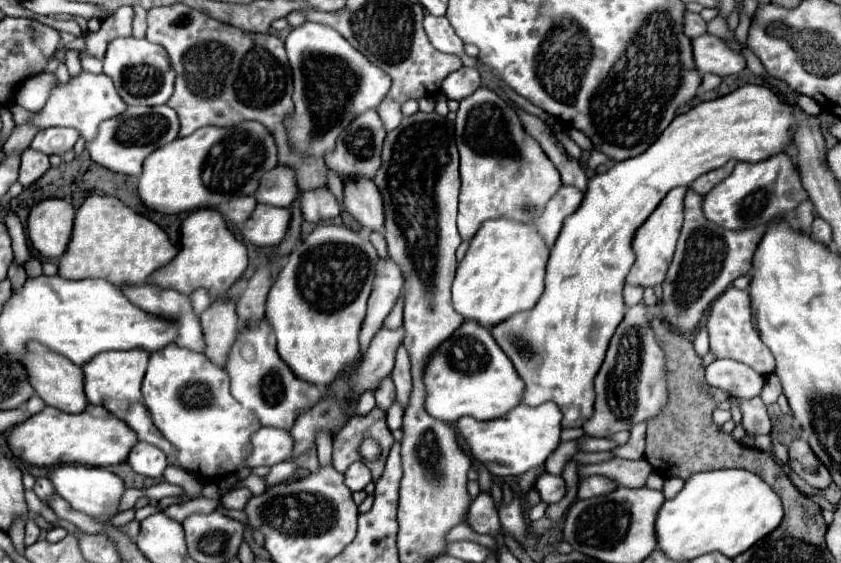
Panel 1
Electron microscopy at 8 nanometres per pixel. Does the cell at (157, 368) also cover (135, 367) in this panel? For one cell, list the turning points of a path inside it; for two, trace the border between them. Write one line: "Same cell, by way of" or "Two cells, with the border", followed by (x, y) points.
Two cells, with the border (150, 353), (141, 391), (145, 405), (152, 415), (156, 428), (160, 430), (162, 436), (173, 446)

